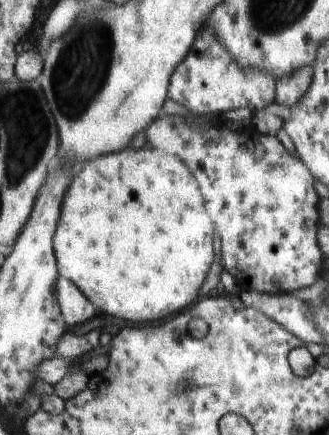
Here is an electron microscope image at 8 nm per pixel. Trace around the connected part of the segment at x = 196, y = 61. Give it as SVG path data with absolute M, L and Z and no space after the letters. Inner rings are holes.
M207 26L200 29L192 43L191 51L186 54L186 58L171 78L171 99L198 116L240 107L256 112L275 102L274 95L275 78L264 71L239 67Z

